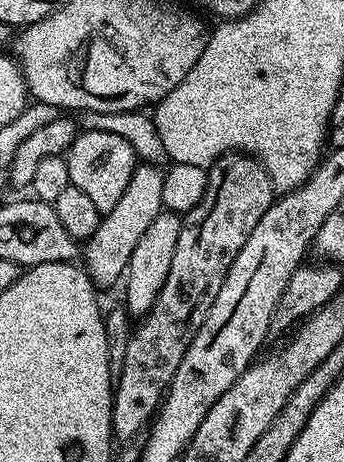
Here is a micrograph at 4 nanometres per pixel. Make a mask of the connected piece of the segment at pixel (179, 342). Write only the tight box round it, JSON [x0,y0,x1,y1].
[112,153,274,442]

